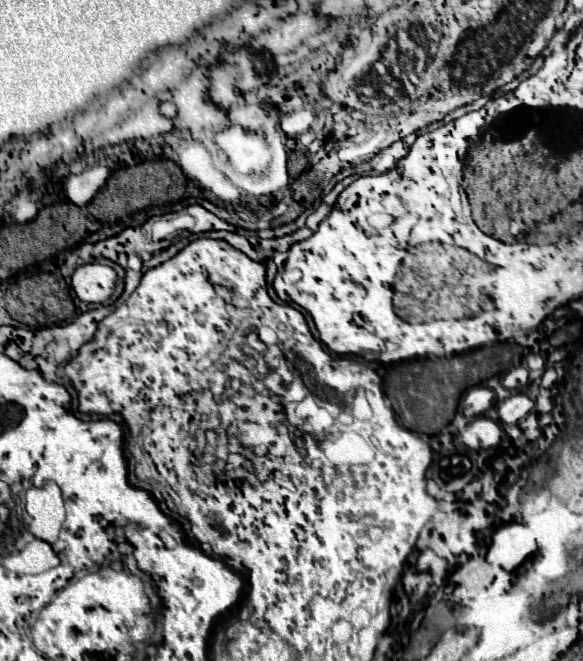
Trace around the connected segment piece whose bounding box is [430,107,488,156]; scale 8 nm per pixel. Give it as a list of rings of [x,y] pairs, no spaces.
[[[481,108],[477,111],[470,112],[460,118],[452,121],[451,123],[444,124],[440,128],[430,132],[430,140],[432,140],[432,146],[436,146],[436,152],[438,156],[442,156],[444,152],[448,154],[457,151],[454,149],[466,150],[470,146],[469,138],[467,136],[480,136],[478,130],[485,130],[488,117],[485,108]]]

